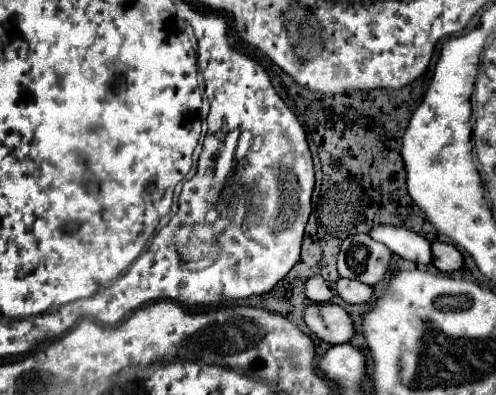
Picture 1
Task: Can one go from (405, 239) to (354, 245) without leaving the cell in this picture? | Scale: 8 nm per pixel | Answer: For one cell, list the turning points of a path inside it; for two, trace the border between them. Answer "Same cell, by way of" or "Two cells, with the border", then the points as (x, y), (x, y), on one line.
Two cells, with the border (369, 233), (369, 235), (376, 242), (381, 242), (382, 244), (384, 244), (384, 246), (387, 246), (393, 252), (393, 254)

